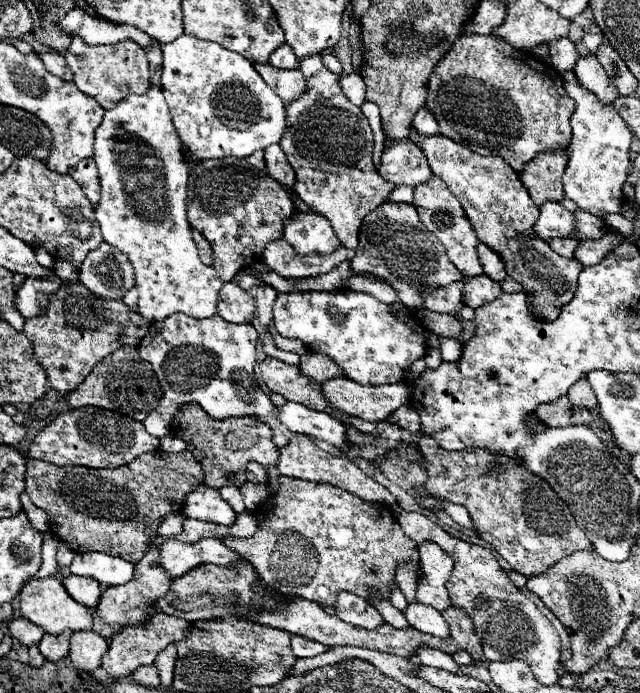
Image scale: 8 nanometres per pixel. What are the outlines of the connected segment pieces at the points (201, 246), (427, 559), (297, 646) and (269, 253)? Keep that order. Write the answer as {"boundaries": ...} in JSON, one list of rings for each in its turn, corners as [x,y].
{"boundaries":[[[[194,230],[192,234],[194,234],[194,242],[196,242],[196,246],[198,246],[198,252],[200,252],[200,260],[202,260],[204,264],[212,264],[212,248],[210,248],[208,240],[206,240],[198,230]]],[[[428,540],[424,544],[418,544],[418,552],[424,578],[418,580],[416,600],[436,610],[446,610],[450,606],[450,598],[444,588],[444,582],[450,578],[454,566],[452,558],[438,544],[432,544]]],[[[292,636],[292,652],[298,656],[298,658],[306,658],[306,656],[318,656],[322,652],[326,652],[328,646],[320,644],[320,642],[314,642],[314,640],[308,640],[304,636]]],[[[276,240],[268,244],[266,252],[262,254],[262,260],[282,278],[308,278],[308,276],[318,276],[322,272],[330,272],[338,262],[342,260],[352,260],[354,250],[340,248],[332,256],[300,256],[292,252],[292,246],[284,244],[284,240]]]]}

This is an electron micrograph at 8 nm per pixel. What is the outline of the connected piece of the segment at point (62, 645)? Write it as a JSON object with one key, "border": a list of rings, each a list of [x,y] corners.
{"border":[[[72,630],[62,632],[58,636],[46,634],[38,644],[42,656],[50,662],[58,662],[60,658],[64,658],[68,654],[68,648],[70,648],[70,636],[72,636]]]}

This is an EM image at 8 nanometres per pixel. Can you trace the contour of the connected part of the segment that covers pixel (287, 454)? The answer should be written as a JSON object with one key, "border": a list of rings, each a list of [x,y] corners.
{"border":[[[296,434],[294,438],[290,438],[290,442],[284,448],[280,448],[276,468],[280,470],[282,476],[312,480],[312,482],[326,482],[326,484],[338,486],[342,490],[348,490],[350,494],[356,494],[358,498],[362,498],[366,502],[380,502],[380,504],[386,504],[386,506],[396,504],[396,498],[382,484],[378,484],[372,476],[362,472],[350,458],[332,456],[330,452],[326,452],[326,450],[318,448],[316,444],[312,444],[310,436],[306,436],[306,434]]]}

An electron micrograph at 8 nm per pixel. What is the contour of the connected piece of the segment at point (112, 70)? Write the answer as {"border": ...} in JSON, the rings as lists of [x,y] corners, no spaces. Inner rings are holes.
{"border":[[[76,36],[64,56],[74,72],[74,84],[84,94],[92,96],[104,110],[114,108],[128,94],[144,94],[150,88],[146,52],[134,40],[124,40],[112,46],[88,46]]]}

